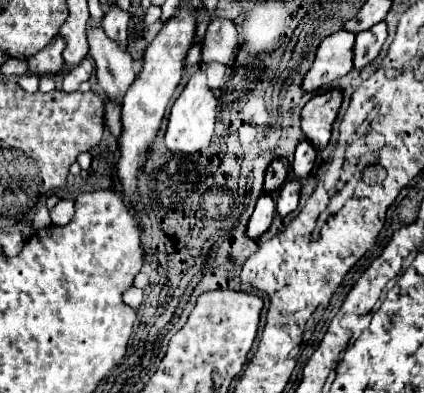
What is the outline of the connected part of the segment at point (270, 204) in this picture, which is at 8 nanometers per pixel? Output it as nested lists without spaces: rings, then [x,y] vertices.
[[[262,195],[256,203],[256,209],[252,213],[252,219],[248,221],[248,229],[246,229],[246,237],[248,239],[258,239],[260,235],[264,235],[264,231],[268,231],[272,217],[274,217],[274,199],[270,195]]]

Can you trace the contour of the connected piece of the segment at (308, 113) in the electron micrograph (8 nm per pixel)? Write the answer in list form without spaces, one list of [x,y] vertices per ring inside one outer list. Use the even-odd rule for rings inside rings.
[[[332,89],[320,95],[314,95],[302,109],[302,133],[304,139],[314,143],[316,151],[322,151],[328,145],[332,123],[338,115],[338,107],[342,103],[342,91]]]

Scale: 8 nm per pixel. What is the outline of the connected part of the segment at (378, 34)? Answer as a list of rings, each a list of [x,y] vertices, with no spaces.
[[[376,23],[374,27],[370,27],[368,31],[362,31],[356,35],[356,45],[354,45],[354,69],[364,69],[366,65],[370,65],[382,45],[386,41],[386,23]]]

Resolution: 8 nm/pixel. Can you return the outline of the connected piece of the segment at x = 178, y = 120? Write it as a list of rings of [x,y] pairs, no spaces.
[[[198,69],[196,73],[192,73],[184,91],[174,101],[174,109],[170,111],[168,129],[166,129],[166,135],[164,135],[166,147],[174,153],[204,151],[210,145],[210,137],[214,133],[214,121],[216,121],[216,113],[218,113],[216,107],[218,107],[218,99],[206,83],[206,73],[202,69]]]

